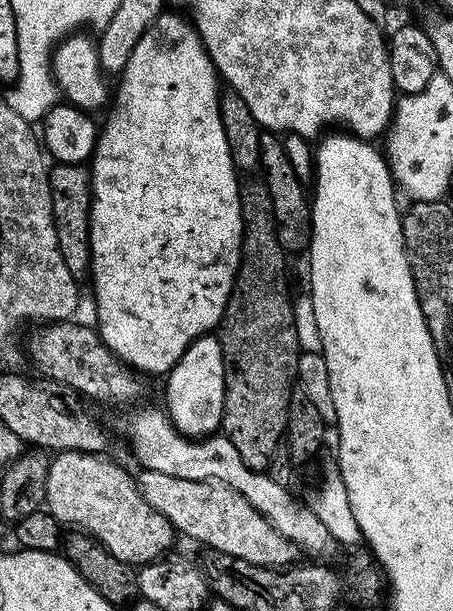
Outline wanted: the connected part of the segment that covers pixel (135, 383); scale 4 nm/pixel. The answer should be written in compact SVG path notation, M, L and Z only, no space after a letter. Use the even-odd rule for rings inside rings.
M67 320L47 323L33 330L36 331L28 340L28 350L49 381L61 382L87 399L112 404L128 404L143 396L147 379L139 371L119 361L93 325Z

